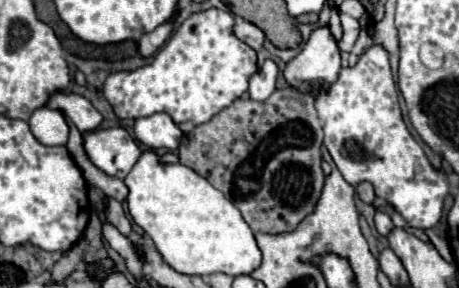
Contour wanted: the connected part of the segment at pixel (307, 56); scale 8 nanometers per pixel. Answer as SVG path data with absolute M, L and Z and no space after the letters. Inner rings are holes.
M330 26L312 30L302 52L286 64L284 78L298 90L330 86L342 68L338 40L332 36Z

